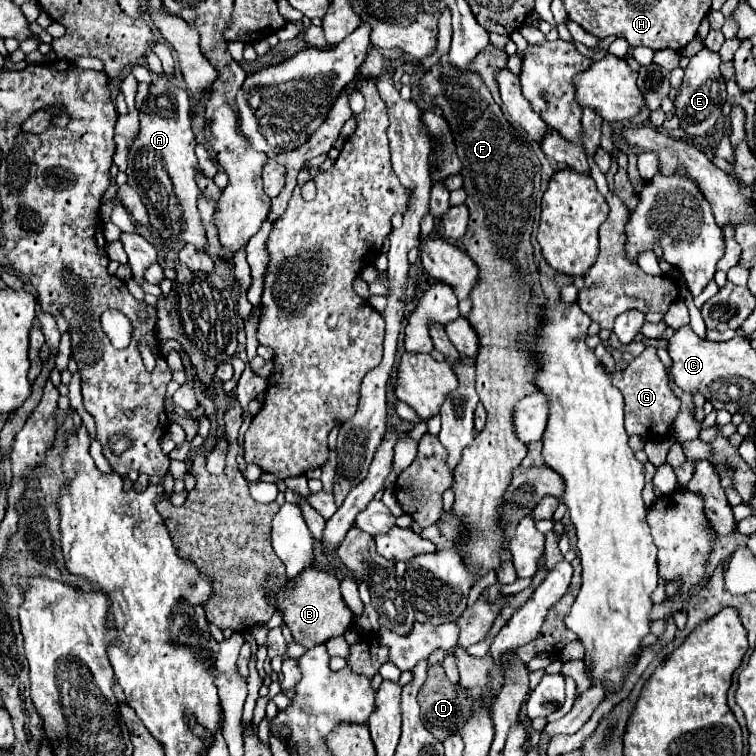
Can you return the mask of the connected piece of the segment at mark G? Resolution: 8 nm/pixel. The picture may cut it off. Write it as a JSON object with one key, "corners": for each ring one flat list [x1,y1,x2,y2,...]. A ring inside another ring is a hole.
{"corners":[[648,347,638,357,634,357,622,373,614,371,612,381,622,391,624,401,626,401,626,431,628,431,628,435,638,435,638,431,644,431,646,437,668,435,668,431,674,423,674,417,680,409,680,399,672,391,668,373,662,367,662,361,658,359,654,347]]}

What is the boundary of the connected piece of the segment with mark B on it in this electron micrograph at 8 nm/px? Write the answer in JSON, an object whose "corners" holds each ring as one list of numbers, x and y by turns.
{"corners":[[308,567,294,579,286,579,286,583,270,597,274,599,274,609,282,613,284,625,292,631,294,641,306,649,326,643,330,637,344,635,352,623,352,613,340,595,340,581,316,567]]}

